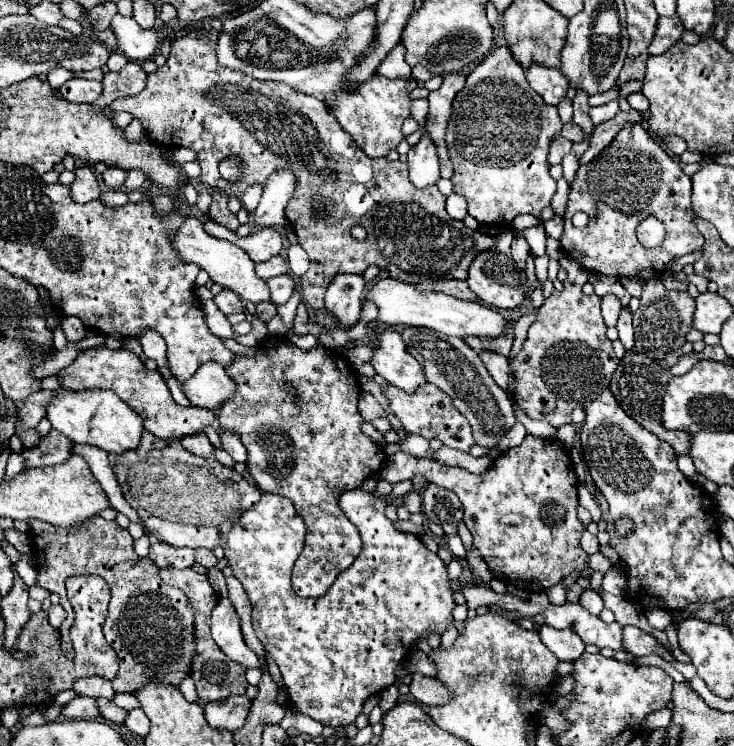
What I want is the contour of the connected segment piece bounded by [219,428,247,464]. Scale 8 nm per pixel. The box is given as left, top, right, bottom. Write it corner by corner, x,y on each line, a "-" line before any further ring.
221,428
221,432
219,432
219,436
221,436
221,442
223,442
223,448
233,456
233,460
245,464
245,462
247,462
247,450
245,450
245,446
241,444
241,440
239,440
233,432
227,432
227,430
223,430
223,428

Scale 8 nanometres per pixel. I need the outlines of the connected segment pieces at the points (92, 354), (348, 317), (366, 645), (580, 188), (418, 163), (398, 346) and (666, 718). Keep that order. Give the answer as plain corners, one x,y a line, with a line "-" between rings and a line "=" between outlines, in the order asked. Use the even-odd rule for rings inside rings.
105,346
79,352
75,362
59,372
63,388
73,392
85,390
111,390
115,392
131,410
135,410
145,420
145,430
161,440
181,440
185,436
201,434
207,426
215,424
215,412
195,406
179,406
157,370
149,370
137,354
129,350
109,350
=
337,274
325,292
325,310
349,330
361,316
365,278
361,274
=
361,488
341,494
339,508
357,526
363,538
363,550
321,598
301,598
291,588
291,570
303,548
307,526
289,498
263,494
251,510
243,512
227,538
225,558
233,568
233,576
243,584
251,598
255,634
277,662
283,682
289,688
293,708
323,724
353,724
363,710
365,700
395,682
394,671
409,648
417,646
421,640
429,640
433,634
443,636
447,628
453,626
451,612
457,604
447,576
447,564
415,534
395,530
393,522
385,516
385,506
387,504
381,498
=
629,124
619,132
619,138
615,138
611,146
607,146
589,164
579,166
575,180
569,188
569,206
565,212
565,234
561,238
561,246
567,256
575,258
589,272
599,272
613,278
627,276
651,280
663,274
673,258
695,252
703,246
705,240
691,222
691,216
691,180
689,176
685,176
681,164
675,158
671,158
665,152
665,148
661,148
641,124
-
575,212
585,212
589,216
589,224
585,228
575,228
571,224
571,216
-
649,216
659,218
665,226
665,240
659,248
643,248
635,236
637,226
=
423,126
423,136
419,144
411,146
407,154
407,166
409,166
409,178
417,188
433,186
439,180
439,156
437,146
429,138
427,128
=
385,330
377,336
379,350
371,358
371,364
377,374
381,374
393,386
413,394
417,388
427,384
423,366
405,350
399,332
=
663,708
663,710
657,710
657,712
651,712
647,718
645,718
645,728
649,730
655,730
655,728
667,728
671,724
671,710
669,708

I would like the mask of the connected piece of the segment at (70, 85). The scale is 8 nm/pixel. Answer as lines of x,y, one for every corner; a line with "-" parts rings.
73,78
69,82
65,82
59,92
63,94
65,100
73,102
73,104
91,104
95,102
101,92
103,92
103,84
97,80
85,80
85,78

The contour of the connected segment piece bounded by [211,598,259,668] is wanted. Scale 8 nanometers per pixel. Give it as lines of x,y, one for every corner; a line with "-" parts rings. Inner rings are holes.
221,598
217,602
213,616
211,616
211,634
213,634
213,640
219,644
219,648
225,650
225,654
231,660
247,668
259,666
259,656
255,656
243,640
239,616
229,598

